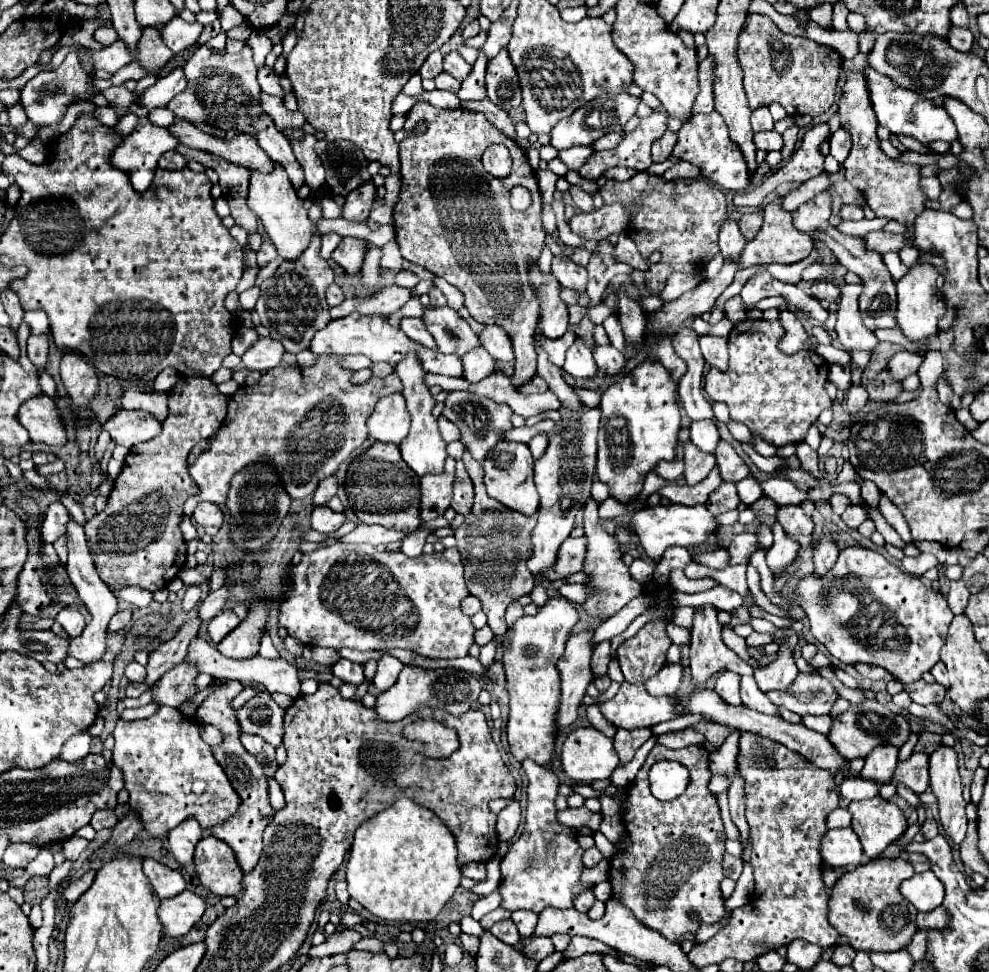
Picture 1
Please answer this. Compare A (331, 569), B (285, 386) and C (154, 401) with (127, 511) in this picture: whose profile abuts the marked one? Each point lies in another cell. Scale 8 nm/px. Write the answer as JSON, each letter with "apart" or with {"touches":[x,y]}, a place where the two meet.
{"A":"apart","B":{"touches":[223,419]},"C":{"touches":[167,406]}}

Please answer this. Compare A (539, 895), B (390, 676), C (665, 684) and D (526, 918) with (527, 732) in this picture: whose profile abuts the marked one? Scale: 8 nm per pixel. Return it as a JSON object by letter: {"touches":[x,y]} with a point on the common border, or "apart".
{"A":{"touches":[534,761]},"B":"apart","C":"apart","D":"apart"}

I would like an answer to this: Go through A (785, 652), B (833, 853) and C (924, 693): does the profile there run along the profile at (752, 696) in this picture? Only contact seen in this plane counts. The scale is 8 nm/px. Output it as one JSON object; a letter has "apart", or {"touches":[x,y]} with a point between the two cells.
{"A":{"touches":[757,684]},"B":"apart","C":"apart"}

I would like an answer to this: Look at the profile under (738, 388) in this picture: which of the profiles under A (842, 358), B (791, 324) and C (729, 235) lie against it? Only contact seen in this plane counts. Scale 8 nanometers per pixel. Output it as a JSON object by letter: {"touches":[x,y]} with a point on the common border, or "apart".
{"A":{"touches":[822,357]},"B":{"touches":[784,336]},"C":"apart"}

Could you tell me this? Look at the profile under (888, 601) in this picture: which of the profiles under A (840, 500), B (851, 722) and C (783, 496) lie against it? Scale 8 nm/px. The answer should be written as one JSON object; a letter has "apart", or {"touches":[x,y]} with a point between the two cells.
{"A":"apart","B":"apart","C":"apart"}

